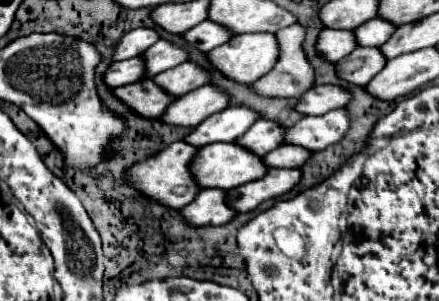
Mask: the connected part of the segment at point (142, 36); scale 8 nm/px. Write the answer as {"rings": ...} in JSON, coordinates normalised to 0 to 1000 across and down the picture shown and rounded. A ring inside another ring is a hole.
{"rings":[[[303,96],[289,116],[280,116],[257,169],[257,203],[280,203],[280,196],[298,196],[298,189],[317,189],[335,156],[344,156],[353,136],[362,130],[353,96]]]}

